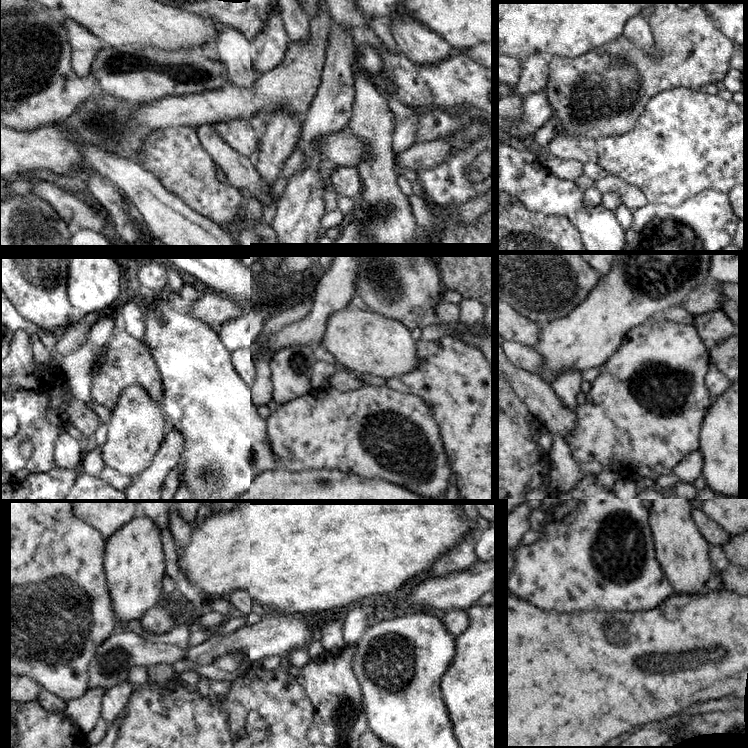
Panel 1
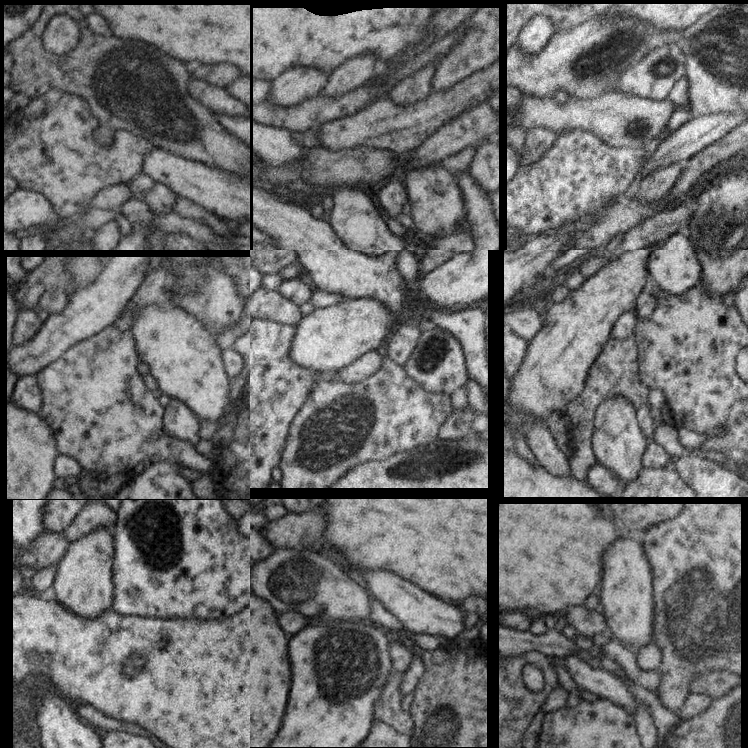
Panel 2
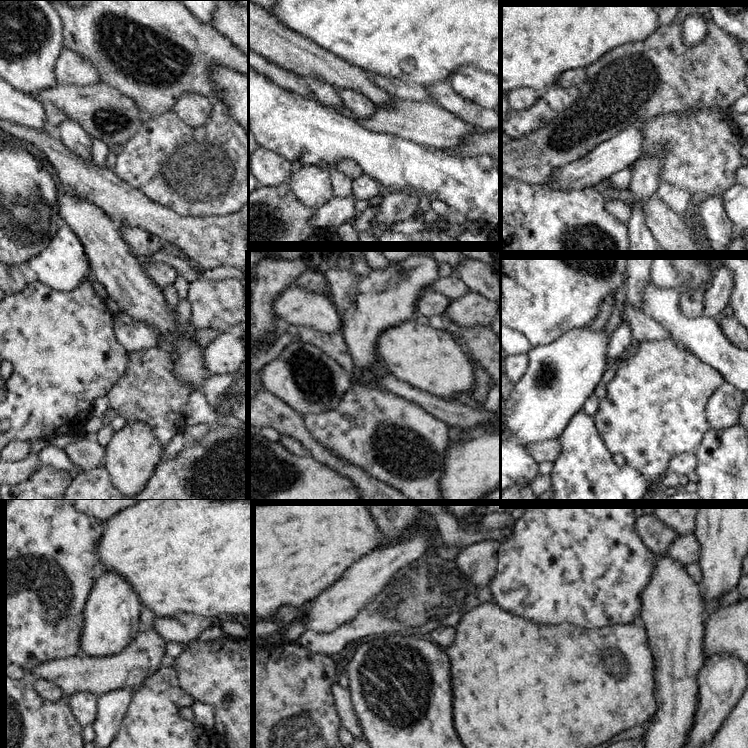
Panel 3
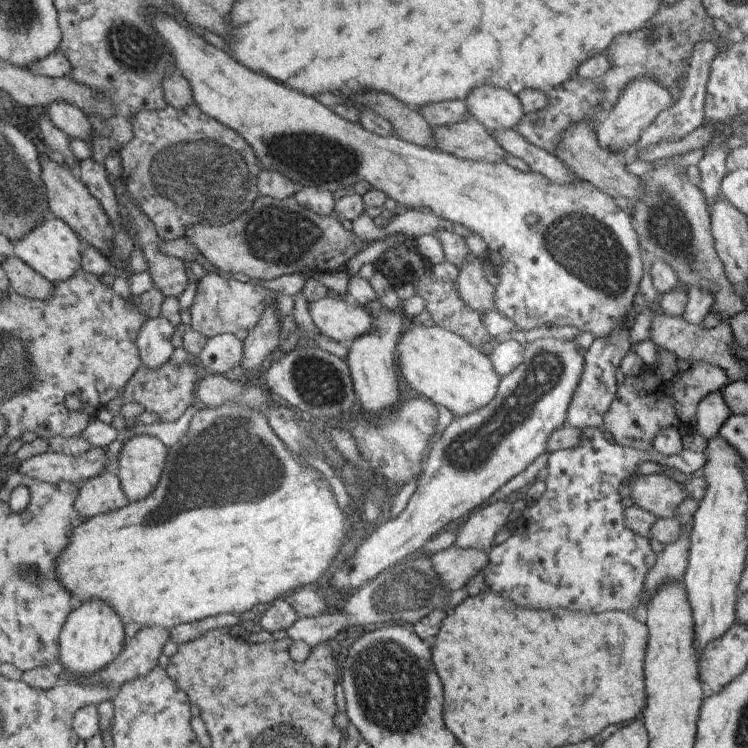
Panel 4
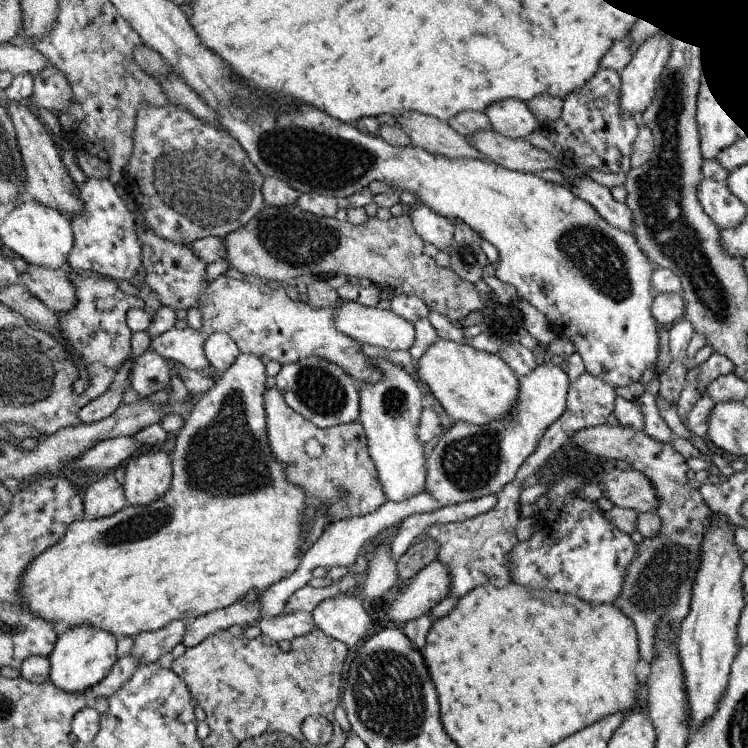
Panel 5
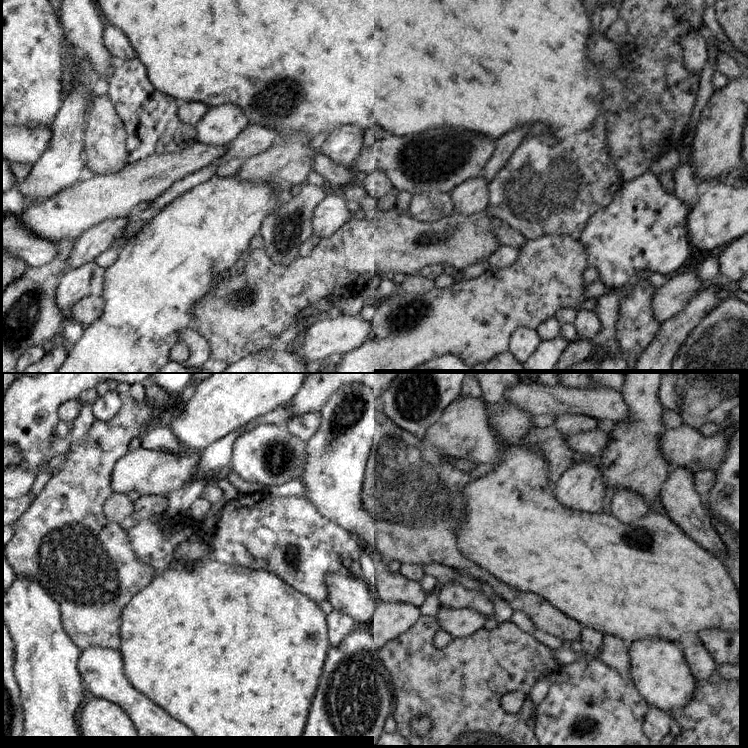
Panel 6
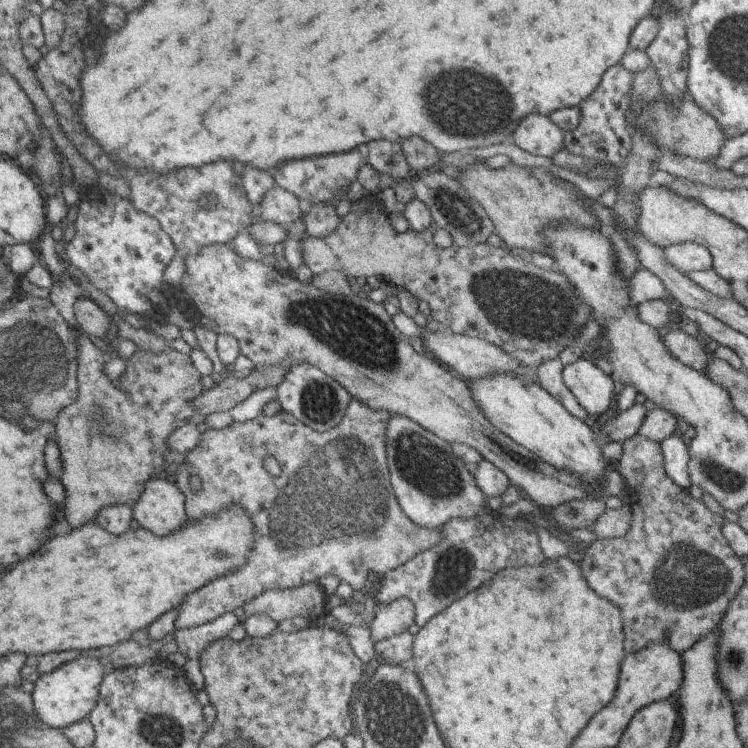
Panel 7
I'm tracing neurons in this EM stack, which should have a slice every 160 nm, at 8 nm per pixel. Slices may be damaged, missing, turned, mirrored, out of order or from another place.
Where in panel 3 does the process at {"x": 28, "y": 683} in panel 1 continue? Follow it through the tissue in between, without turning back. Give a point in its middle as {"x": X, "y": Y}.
{"x": 142, "y": 659}

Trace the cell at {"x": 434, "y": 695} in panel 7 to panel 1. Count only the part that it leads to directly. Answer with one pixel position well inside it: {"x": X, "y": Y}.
{"x": 539, "y": 687}

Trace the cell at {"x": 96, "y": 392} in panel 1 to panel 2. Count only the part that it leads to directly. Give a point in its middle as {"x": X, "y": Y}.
{"x": 615, "y": 371}

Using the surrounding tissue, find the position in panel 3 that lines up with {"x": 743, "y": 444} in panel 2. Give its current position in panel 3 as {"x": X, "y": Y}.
{"x": 4, "y": 446}

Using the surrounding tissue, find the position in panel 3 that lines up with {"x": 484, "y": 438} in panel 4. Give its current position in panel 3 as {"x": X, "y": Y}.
{"x": 485, "y": 440}

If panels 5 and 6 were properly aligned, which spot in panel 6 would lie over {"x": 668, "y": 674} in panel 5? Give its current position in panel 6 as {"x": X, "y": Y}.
{"x": 82, "y": 661}

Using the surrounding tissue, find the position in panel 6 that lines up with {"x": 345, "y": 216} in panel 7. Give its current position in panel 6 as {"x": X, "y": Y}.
{"x": 401, "y": 211}

